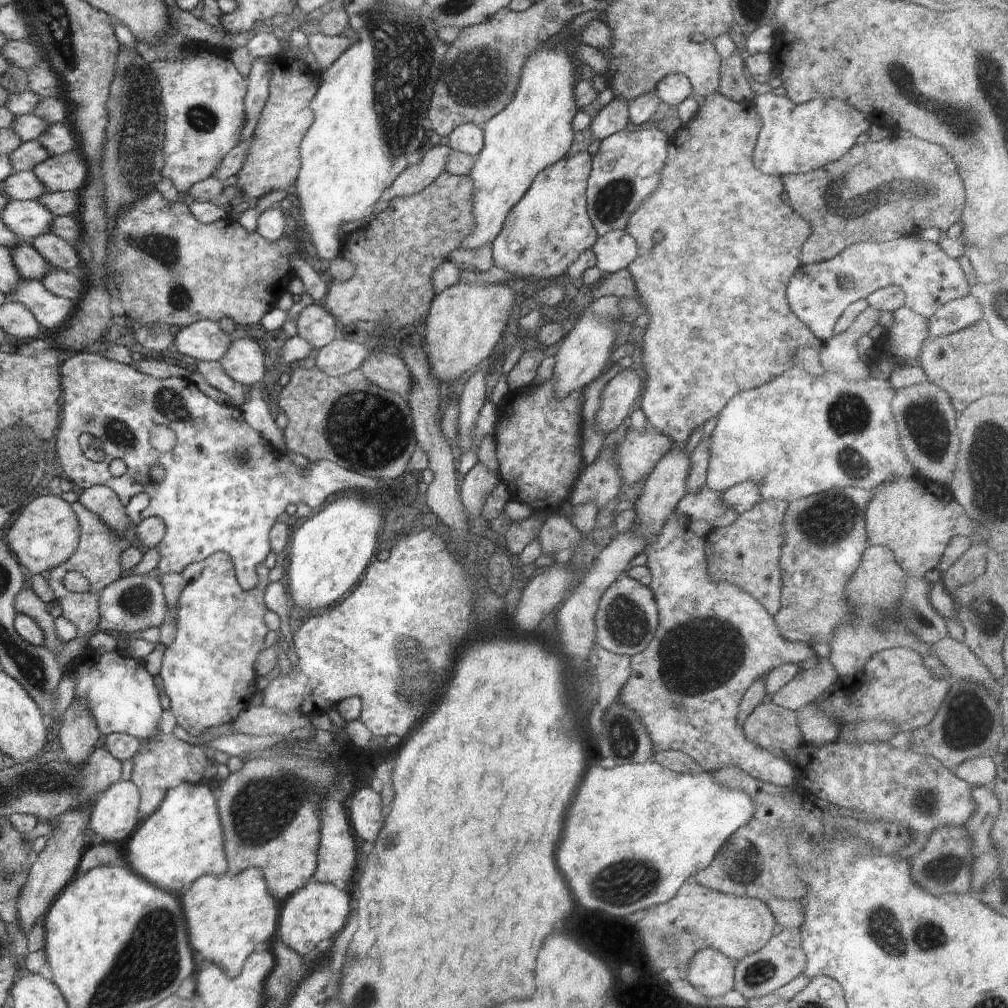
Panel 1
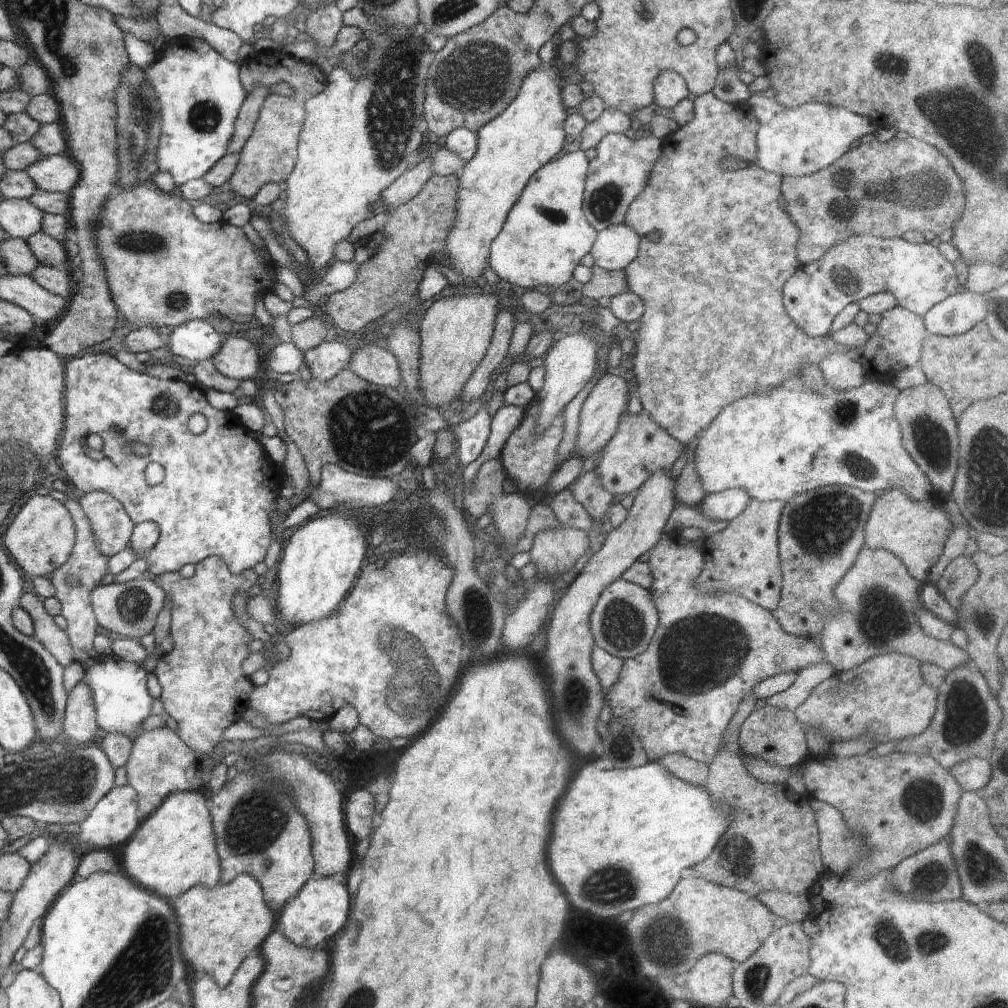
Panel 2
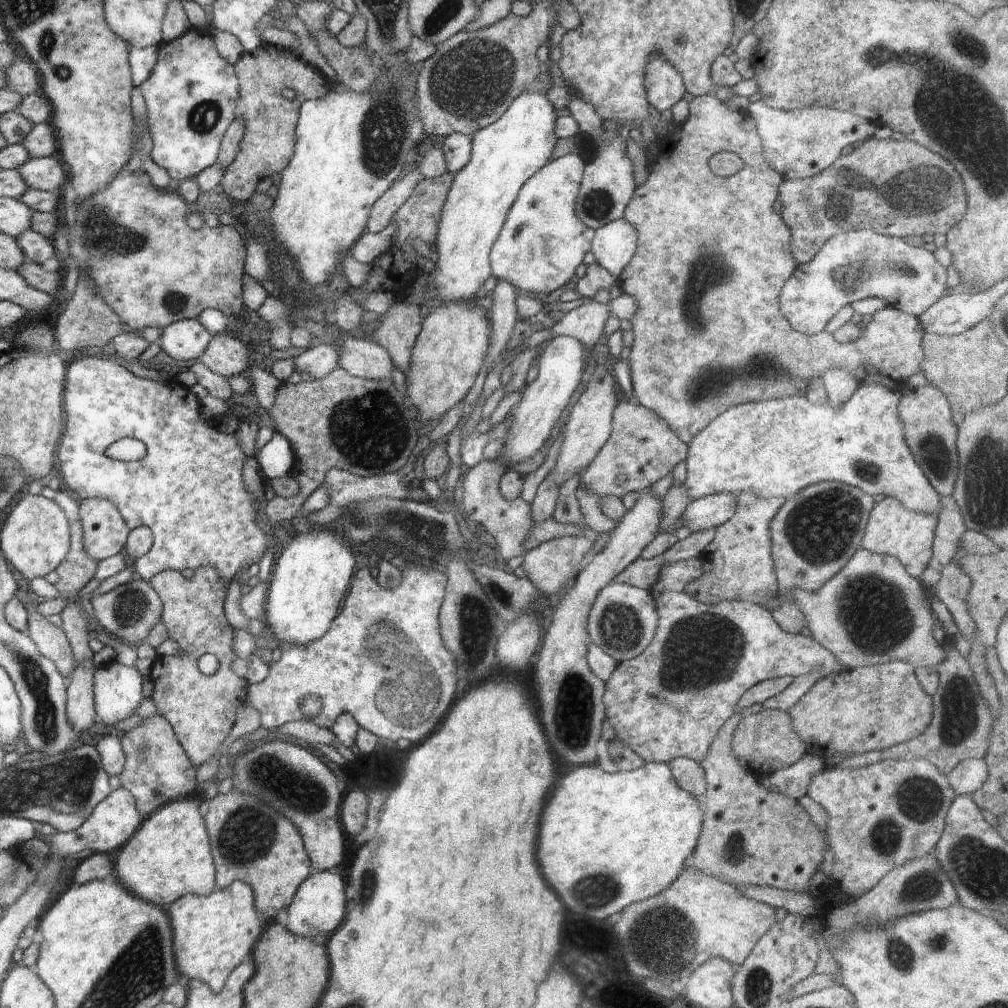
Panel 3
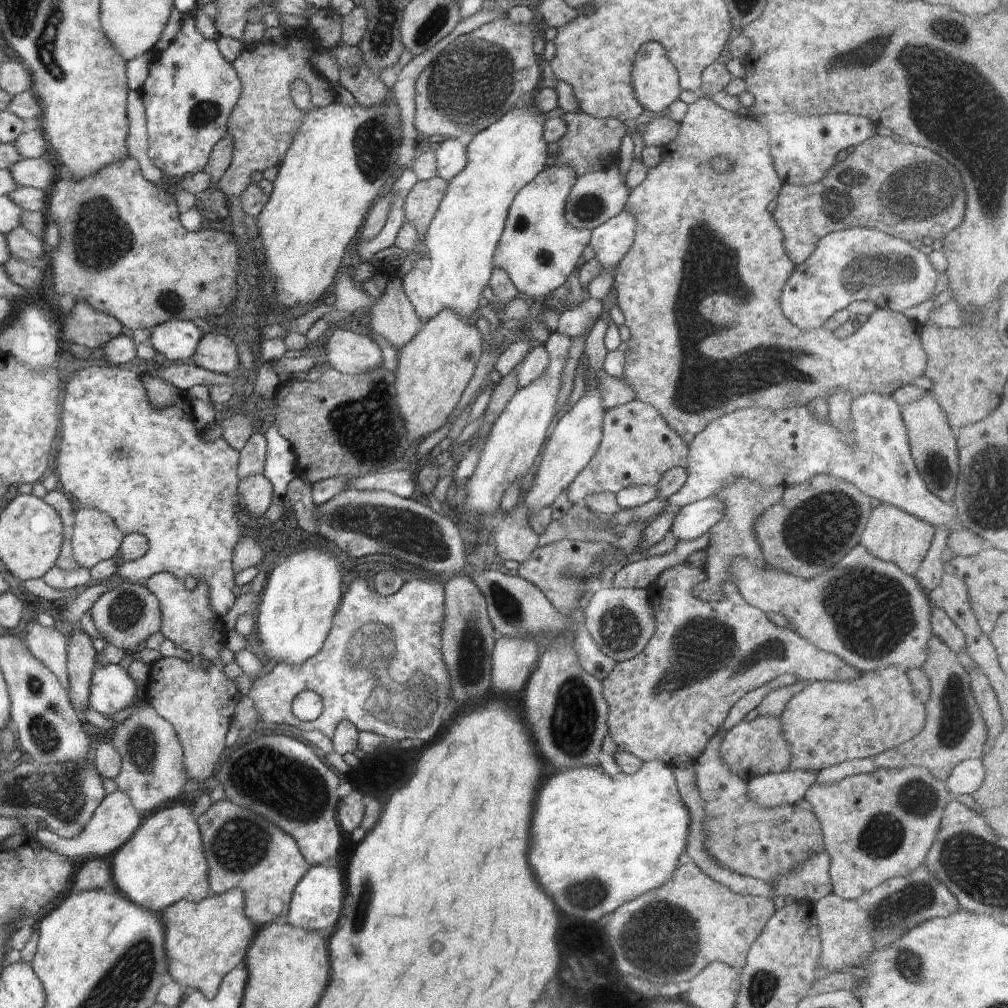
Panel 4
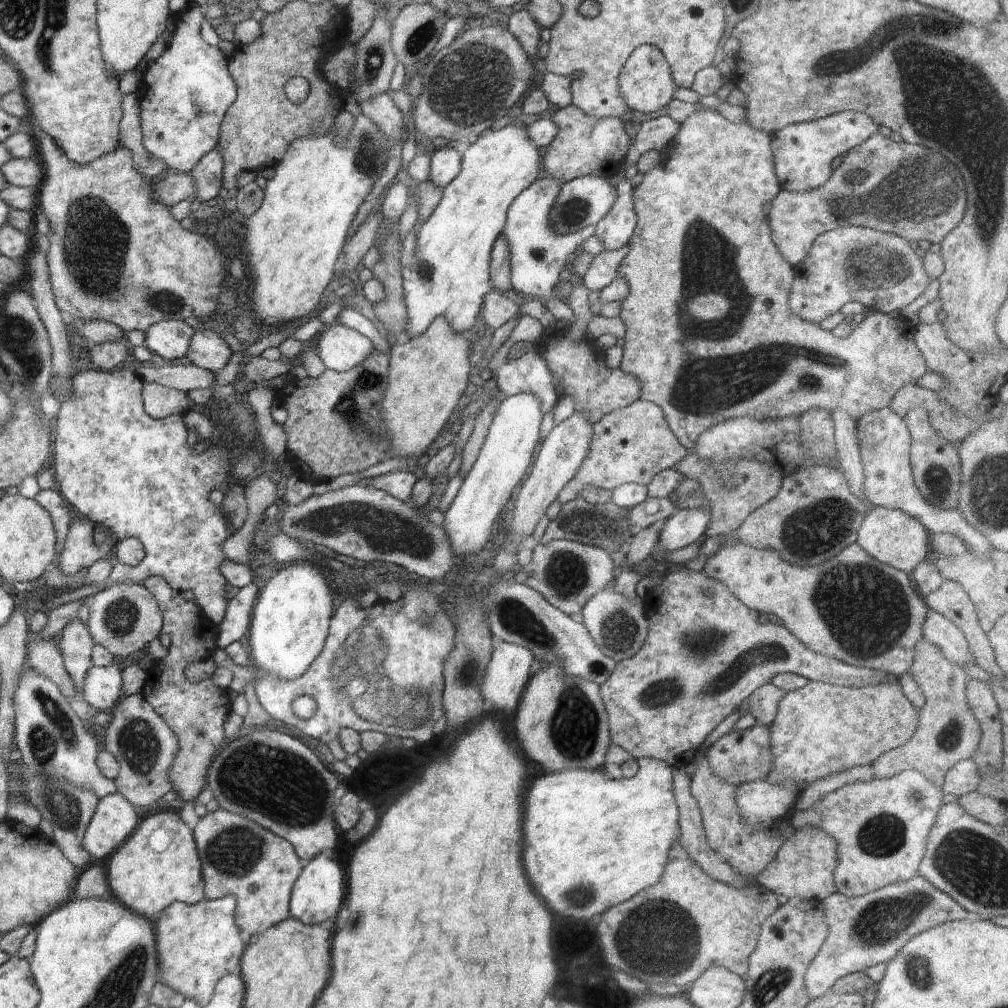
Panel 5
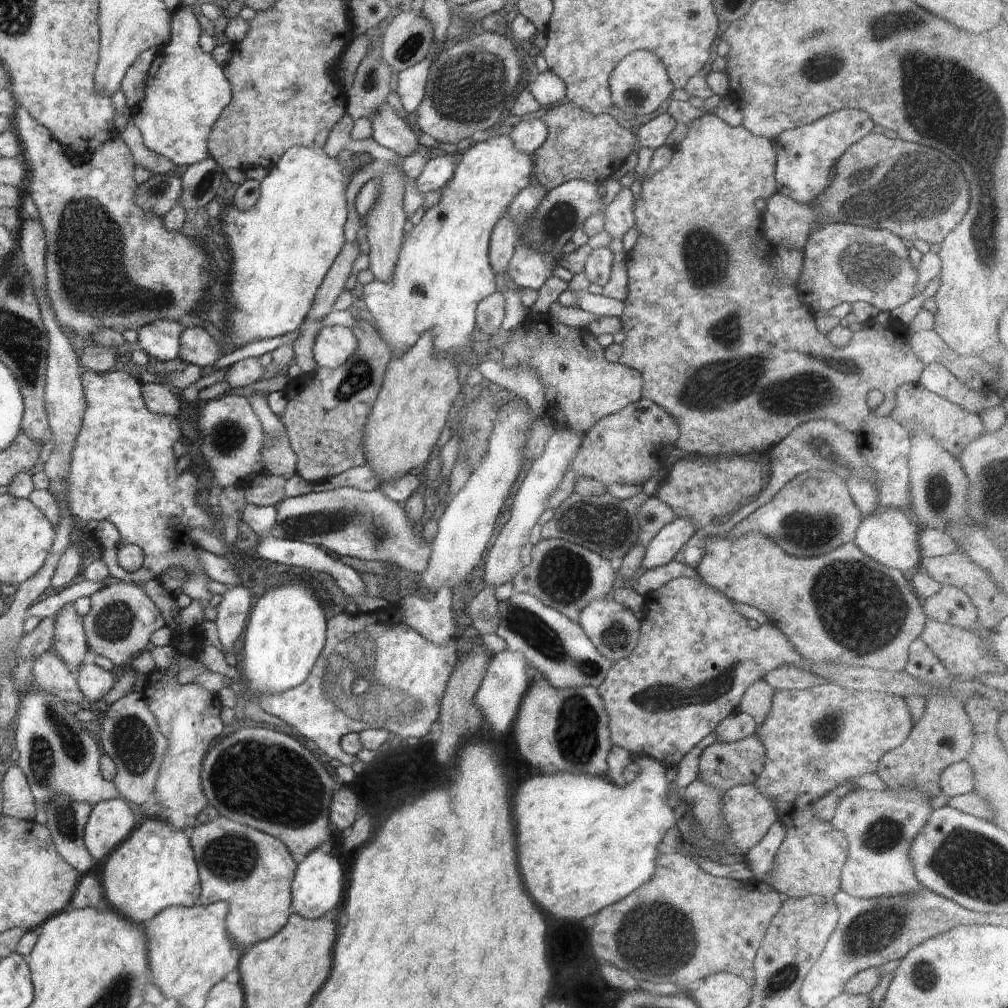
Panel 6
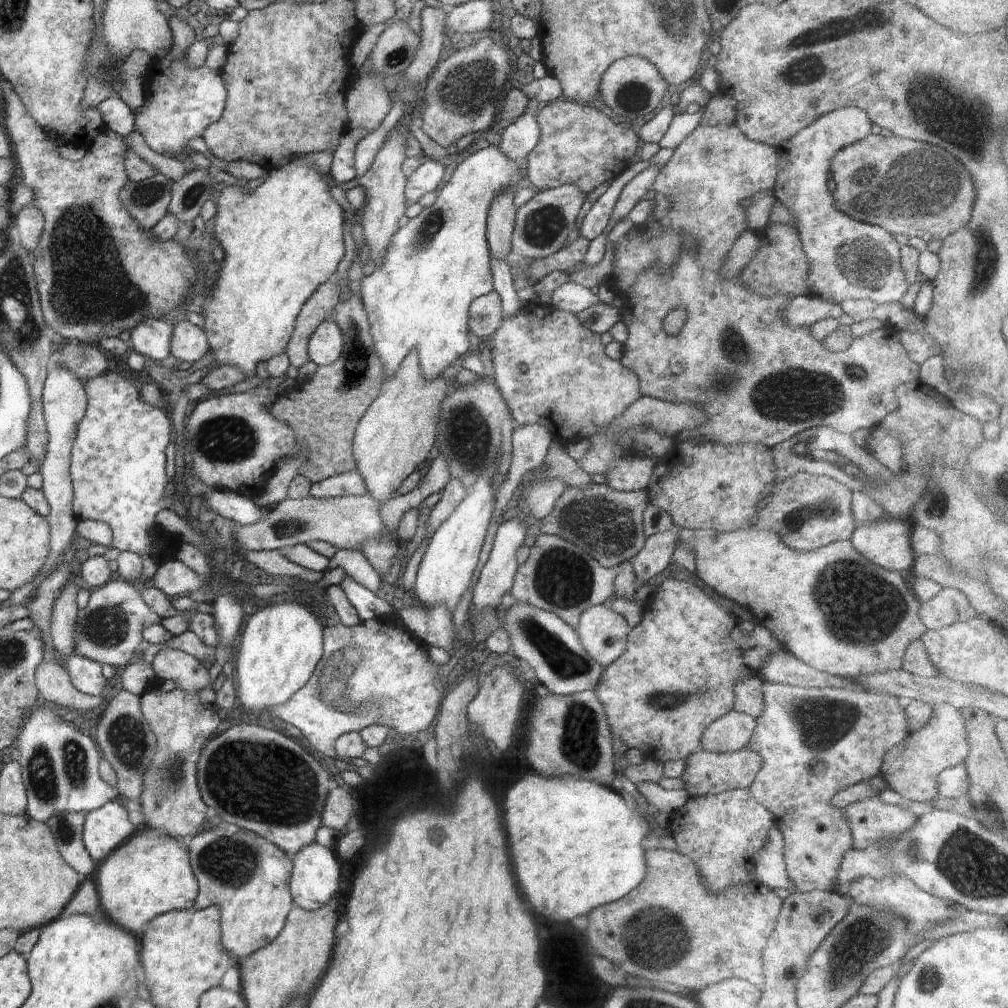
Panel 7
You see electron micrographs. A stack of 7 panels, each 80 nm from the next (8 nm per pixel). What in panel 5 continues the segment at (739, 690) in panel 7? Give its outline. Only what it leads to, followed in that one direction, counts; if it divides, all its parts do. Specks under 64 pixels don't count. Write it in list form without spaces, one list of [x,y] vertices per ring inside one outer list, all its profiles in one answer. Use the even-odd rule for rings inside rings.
[[[766,683],[757,688],[748,698],[749,713],[755,718],[756,726],[768,727],[777,713],[779,700],[787,692]]]

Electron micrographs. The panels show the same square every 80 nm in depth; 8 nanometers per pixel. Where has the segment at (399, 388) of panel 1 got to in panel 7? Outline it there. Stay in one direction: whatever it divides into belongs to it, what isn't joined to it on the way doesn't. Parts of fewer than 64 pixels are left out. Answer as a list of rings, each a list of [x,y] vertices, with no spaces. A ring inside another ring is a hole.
[[[328,316],[310,335],[307,344],[309,360],[318,366],[334,362],[343,349],[343,335],[338,325]]]

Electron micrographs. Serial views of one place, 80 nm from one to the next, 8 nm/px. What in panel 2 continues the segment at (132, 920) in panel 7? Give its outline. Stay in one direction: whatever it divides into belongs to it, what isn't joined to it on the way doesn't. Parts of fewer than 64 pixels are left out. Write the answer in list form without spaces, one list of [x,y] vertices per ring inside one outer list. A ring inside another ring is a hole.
[[[184,791],[168,795],[164,802],[140,825],[132,840],[125,844],[120,858],[122,871],[140,886],[172,903],[174,899],[196,885],[214,888],[220,882],[220,860],[215,843],[209,801],[200,791]]]

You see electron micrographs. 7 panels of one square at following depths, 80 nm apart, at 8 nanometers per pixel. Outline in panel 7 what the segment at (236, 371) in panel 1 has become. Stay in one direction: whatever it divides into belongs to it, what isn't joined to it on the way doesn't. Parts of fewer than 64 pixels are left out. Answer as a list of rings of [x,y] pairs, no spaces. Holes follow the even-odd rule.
[[[180,320],[173,325],[169,352],[178,360],[196,362],[210,351],[209,348],[207,336],[202,328],[188,320]]]

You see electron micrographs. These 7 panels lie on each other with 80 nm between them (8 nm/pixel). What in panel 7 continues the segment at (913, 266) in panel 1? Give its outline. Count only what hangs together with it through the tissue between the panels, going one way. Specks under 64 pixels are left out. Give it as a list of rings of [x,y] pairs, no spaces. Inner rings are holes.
[[[846,106],[824,114],[816,122],[811,122],[791,139],[785,140],[778,148],[779,171],[773,193],[778,201],[795,219],[795,228],[803,246],[809,264],[807,285],[811,297],[820,297],[823,301],[838,303],[844,299],[870,299],[877,303],[900,303],[910,286],[900,267],[900,244],[893,238],[893,233],[880,225],[873,225],[848,216],[836,208],[833,194],[828,189],[830,164],[841,148],[860,142],[872,130],[871,120],[860,108]]]

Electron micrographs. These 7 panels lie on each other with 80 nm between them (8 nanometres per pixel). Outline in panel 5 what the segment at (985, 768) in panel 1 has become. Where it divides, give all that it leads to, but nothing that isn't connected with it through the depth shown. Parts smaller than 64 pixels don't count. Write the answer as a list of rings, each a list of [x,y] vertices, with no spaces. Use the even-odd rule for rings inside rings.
[[[970,758],[951,766],[951,769],[945,774],[942,788],[945,793],[961,797],[978,790],[980,781],[981,774],[978,766]]]

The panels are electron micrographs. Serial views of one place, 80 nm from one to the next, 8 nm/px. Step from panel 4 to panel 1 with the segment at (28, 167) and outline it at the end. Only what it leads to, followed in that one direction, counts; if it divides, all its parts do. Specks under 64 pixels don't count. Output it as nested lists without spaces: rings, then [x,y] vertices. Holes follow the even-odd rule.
[[[80,148],[61,155],[50,155],[32,172],[48,191],[79,192],[86,184],[88,164]]]

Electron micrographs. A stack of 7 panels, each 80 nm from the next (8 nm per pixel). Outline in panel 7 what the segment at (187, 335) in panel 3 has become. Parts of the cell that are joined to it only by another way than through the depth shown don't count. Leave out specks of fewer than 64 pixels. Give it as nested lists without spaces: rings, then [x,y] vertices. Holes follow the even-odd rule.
[[[147,318],[130,331],[130,343],[135,352],[152,360],[162,360],[169,352],[173,326],[164,320]]]

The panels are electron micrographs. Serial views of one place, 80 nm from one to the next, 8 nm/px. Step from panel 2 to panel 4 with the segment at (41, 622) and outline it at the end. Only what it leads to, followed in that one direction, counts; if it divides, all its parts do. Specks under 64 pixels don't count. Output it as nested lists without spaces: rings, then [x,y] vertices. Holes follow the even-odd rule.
[[[36,621],[31,623],[27,633],[23,634],[24,642],[28,644],[30,652],[59,678],[61,684],[69,688],[66,666],[68,635],[56,626],[42,627]]]

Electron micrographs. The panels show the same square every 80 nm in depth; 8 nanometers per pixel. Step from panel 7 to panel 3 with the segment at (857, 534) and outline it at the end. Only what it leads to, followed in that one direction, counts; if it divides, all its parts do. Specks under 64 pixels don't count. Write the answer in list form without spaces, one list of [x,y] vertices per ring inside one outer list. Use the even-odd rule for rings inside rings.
[[[884,497],[882,502],[877,500],[870,511],[862,546],[870,552],[897,558],[908,574],[918,579],[933,553],[937,516],[906,510],[893,497]]]

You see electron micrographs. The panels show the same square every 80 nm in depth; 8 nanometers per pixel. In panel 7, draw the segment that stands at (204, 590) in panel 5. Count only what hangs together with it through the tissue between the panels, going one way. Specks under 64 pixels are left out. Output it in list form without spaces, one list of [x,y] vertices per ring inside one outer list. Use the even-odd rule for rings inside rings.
[[[106,371],[101,375],[89,378],[86,382],[83,382],[83,384],[87,396],[87,407],[84,416],[80,419],[80,422],[77,422],[75,437],[73,438],[69,456],[69,471],[73,484],[72,508],[75,518],[77,520],[90,519],[106,523],[112,531],[111,546],[114,548],[119,548],[122,551],[132,551],[133,553],[144,556],[150,555],[152,558],[156,558],[160,553],[166,553],[164,550],[170,548],[173,542],[172,538],[166,534],[162,534],[162,531],[160,540],[154,538],[154,530],[156,530],[156,528],[154,528],[154,524],[156,524],[154,518],[156,518],[156,514],[158,514],[162,508],[166,509],[166,506],[171,506],[176,514],[186,519],[188,511],[188,509],[186,510],[184,506],[181,505],[180,501],[177,500],[176,495],[181,495],[181,492],[175,491],[173,495],[166,496],[166,486],[168,486],[168,482],[170,481],[170,478],[166,478],[166,446],[168,446],[168,442],[170,442],[170,420],[168,420],[168,416],[164,414],[164,409],[161,406],[154,408],[154,406],[150,406],[147,402],[142,402],[142,398],[138,396],[138,390],[134,388],[134,384],[128,382],[128,380],[124,380],[118,373]],[[156,546],[161,546],[160,553],[154,553]]]

